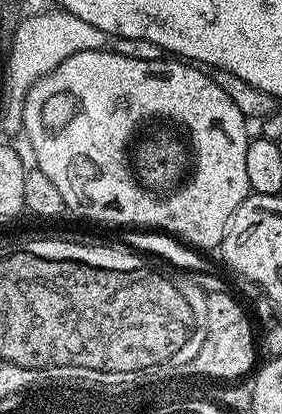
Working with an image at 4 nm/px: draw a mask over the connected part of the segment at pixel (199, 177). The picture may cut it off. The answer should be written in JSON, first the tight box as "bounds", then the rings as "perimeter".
{"bounds":[23,47,251,251],"perimeter":[[[104,47],[93,51],[81,51],[65,59],[49,75],[45,75],[29,91],[25,101],[23,116],[23,133],[31,143],[35,152],[34,164],[61,191],[61,199],[65,199],[67,209],[79,217],[88,217],[91,221],[104,221],[107,225],[123,225],[122,227],[142,227],[147,231],[162,231],[178,238],[180,241],[199,251],[218,250],[227,234],[229,223],[237,211],[237,207],[251,193],[249,174],[245,171],[245,151],[249,136],[247,133],[248,118],[237,109],[215,82],[214,76],[194,64],[183,59],[133,59],[121,55],[117,51],[110,53]]]}

